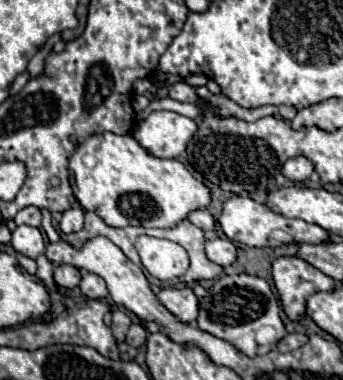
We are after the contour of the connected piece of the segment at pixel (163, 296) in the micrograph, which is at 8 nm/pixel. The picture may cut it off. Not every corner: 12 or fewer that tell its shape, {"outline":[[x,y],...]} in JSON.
{"outline":[[163,288],[159,300],[179,320],[197,320],[199,298],[191,288]]}

